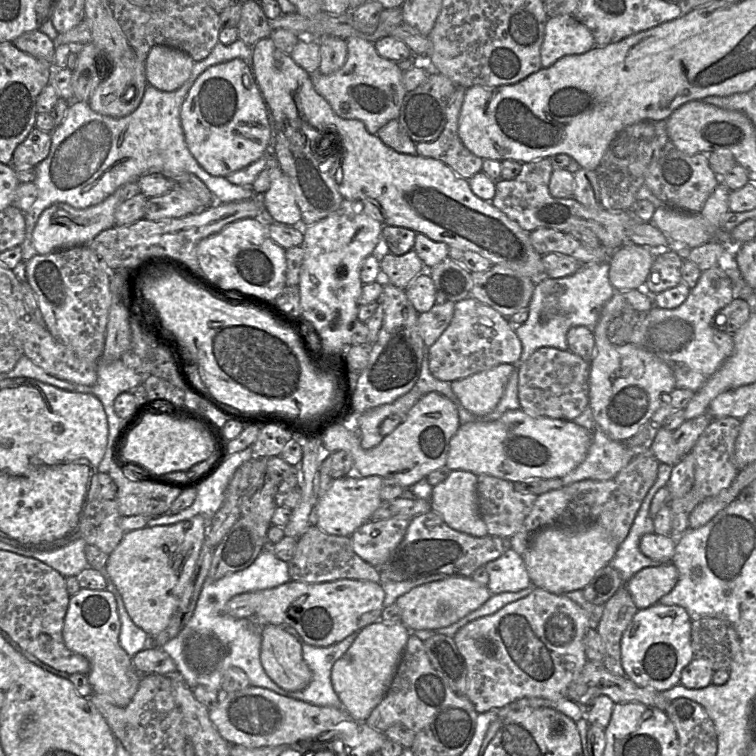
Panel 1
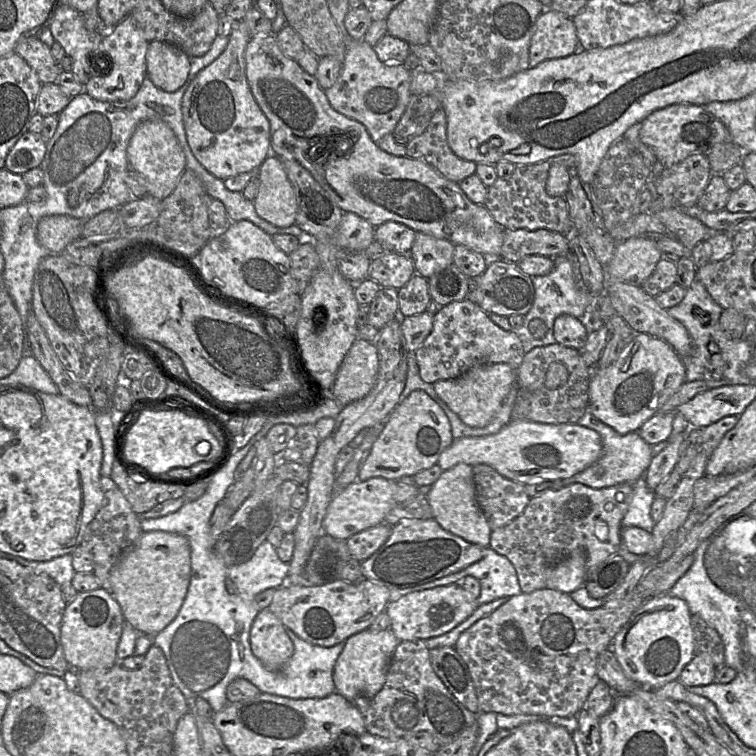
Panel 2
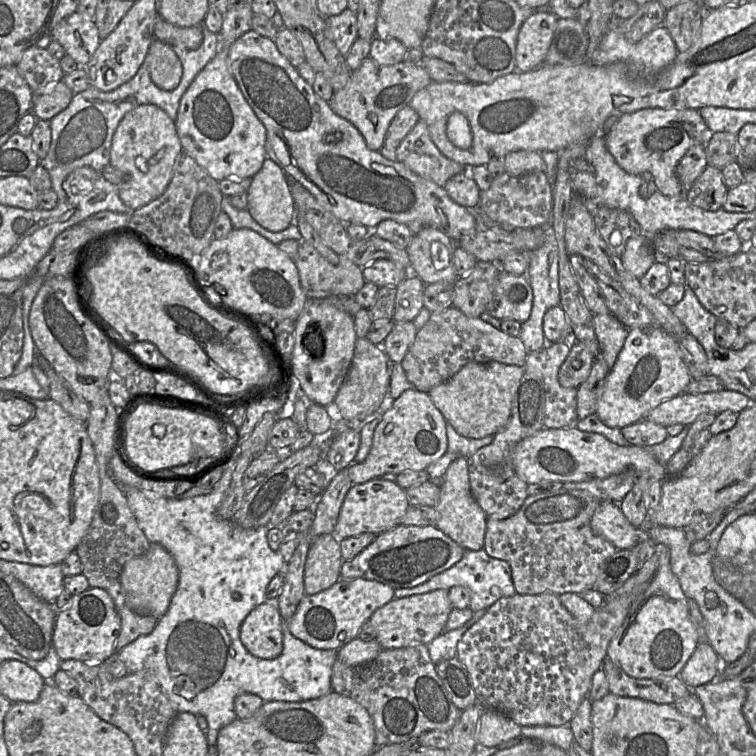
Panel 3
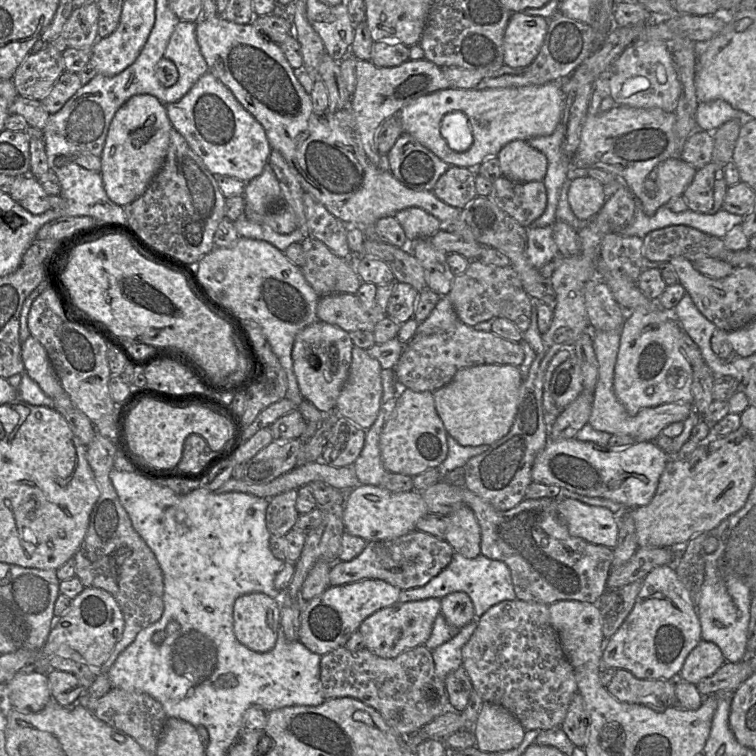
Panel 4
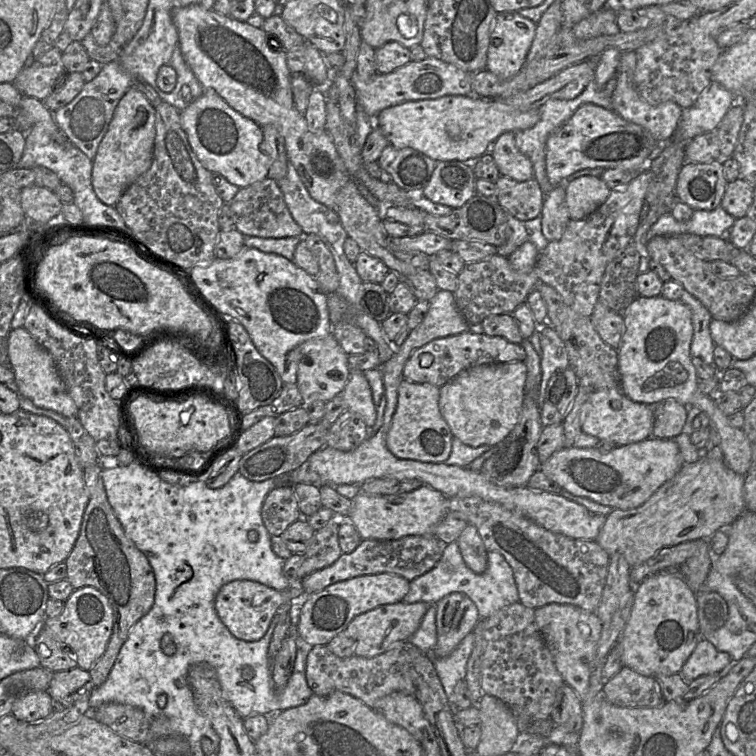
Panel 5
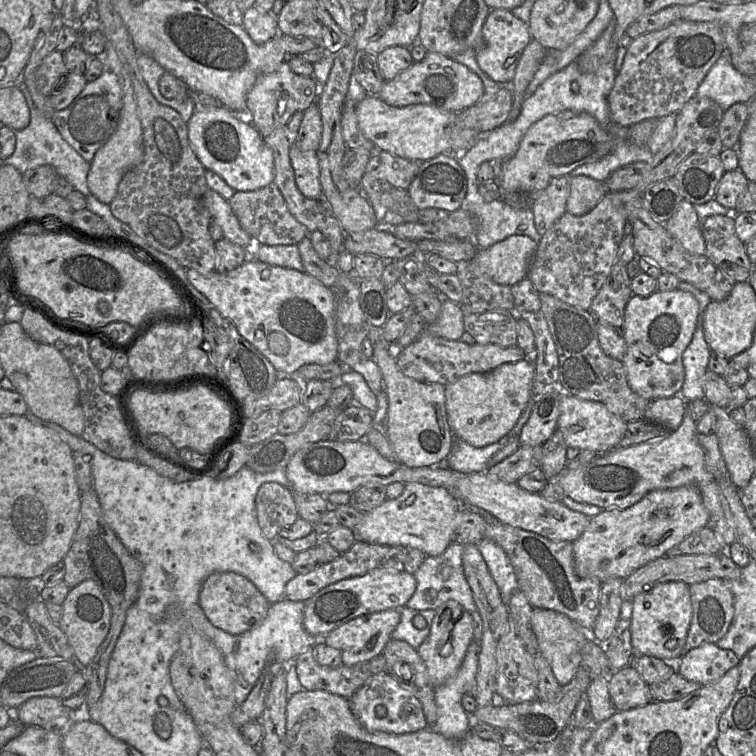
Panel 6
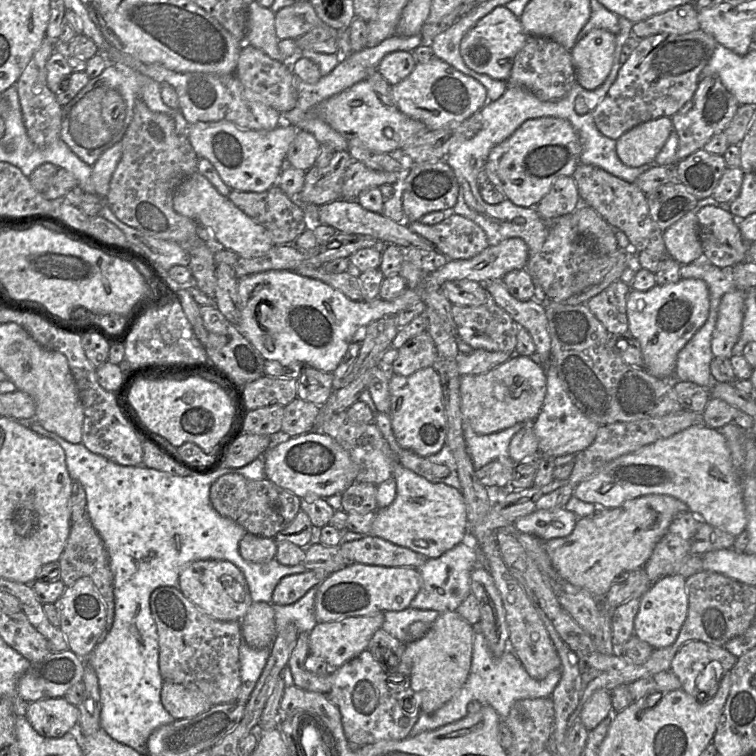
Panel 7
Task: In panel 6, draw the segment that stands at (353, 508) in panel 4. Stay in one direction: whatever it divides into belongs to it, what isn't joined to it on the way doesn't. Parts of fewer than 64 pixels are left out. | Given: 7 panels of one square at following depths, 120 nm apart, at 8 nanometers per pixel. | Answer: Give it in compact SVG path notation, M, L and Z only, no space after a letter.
M418 482L404 484L400 496L386 499L381 505L364 513L360 523L353 529L357 539L374 544L412 547L427 556L442 554L452 543L462 504L443 487Z

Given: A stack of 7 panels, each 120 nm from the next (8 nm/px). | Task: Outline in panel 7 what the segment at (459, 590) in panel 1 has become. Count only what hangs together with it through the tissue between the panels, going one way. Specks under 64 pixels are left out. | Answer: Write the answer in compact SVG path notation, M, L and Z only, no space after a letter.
M383 612L366 616L347 617L332 622L318 622L308 634L310 653L324 659L330 669L341 667L368 649L372 636L377 630L382 628L383 622Z

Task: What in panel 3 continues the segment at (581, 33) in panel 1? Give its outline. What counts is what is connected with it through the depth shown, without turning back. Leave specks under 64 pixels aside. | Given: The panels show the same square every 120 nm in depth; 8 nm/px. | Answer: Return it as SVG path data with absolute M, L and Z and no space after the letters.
M548 11L534 13L522 23L516 42L516 71L532 71L544 63L558 19Z

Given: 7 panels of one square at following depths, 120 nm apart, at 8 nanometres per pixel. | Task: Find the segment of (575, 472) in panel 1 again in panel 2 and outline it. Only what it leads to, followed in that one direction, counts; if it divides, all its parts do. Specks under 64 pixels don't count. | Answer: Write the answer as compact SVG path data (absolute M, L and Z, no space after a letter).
M586 411L577 423L596 431L600 435L603 445L602 455L596 462L583 471L563 479L563 486L581 483L591 488L600 489L624 482L635 482L644 476L653 458L651 451L652 445L647 444L637 432L619 434L597 419L589 411Z

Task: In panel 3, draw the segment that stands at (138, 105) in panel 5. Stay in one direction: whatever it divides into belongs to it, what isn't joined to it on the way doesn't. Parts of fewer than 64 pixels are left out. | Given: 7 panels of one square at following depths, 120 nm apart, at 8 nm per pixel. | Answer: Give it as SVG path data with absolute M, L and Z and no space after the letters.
M143 104L126 113L113 135L109 162L123 173L123 182L117 185L123 203L134 211L161 196L182 152L175 122L164 110L153 104Z

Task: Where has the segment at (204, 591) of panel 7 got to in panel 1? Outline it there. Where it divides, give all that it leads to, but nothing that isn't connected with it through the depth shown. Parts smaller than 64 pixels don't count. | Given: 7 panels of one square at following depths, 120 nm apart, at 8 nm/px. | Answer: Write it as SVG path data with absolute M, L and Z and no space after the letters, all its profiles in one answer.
M263 626L260 661L267 675L285 690L302 690L312 679L301 643L281 626Z

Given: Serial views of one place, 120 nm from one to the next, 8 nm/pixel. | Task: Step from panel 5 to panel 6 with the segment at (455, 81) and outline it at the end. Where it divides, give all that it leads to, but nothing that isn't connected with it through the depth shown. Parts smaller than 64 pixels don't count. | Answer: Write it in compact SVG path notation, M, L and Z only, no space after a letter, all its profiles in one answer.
M427 52L425 58L399 73L394 79L385 81L377 96L393 107L405 107L413 104L429 104L437 108L461 112L484 95L482 80L466 66L452 57L437 52Z

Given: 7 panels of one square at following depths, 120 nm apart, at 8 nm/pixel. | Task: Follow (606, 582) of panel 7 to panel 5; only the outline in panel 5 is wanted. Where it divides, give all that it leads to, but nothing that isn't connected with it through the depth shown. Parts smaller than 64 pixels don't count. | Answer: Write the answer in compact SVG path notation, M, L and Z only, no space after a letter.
M702 457L696 462L684 465L641 506L628 510L614 509L606 516L606 521L595 541L610 555L622 554L633 568L663 548L697 539L709 539L719 529L727 528L746 510L744 481L745 475L731 470L723 459Z

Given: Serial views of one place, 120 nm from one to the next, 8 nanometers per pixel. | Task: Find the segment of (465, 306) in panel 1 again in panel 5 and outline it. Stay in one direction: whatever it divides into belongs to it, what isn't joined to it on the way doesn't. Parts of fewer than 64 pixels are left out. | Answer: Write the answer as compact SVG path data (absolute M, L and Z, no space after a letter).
M465 331L463 333L434 339L416 349L403 367L403 379L424 384L428 383L440 388L461 371L471 367L509 362L524 362L525 351L521 344L515 344L498 336Z

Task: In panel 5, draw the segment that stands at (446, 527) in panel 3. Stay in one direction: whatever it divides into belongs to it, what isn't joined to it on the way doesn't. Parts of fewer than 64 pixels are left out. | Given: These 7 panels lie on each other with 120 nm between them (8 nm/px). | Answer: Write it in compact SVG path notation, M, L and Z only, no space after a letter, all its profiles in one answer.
M468 524L456 543L466 565L476 574L483 573L488 564L487 551L476 527Z

